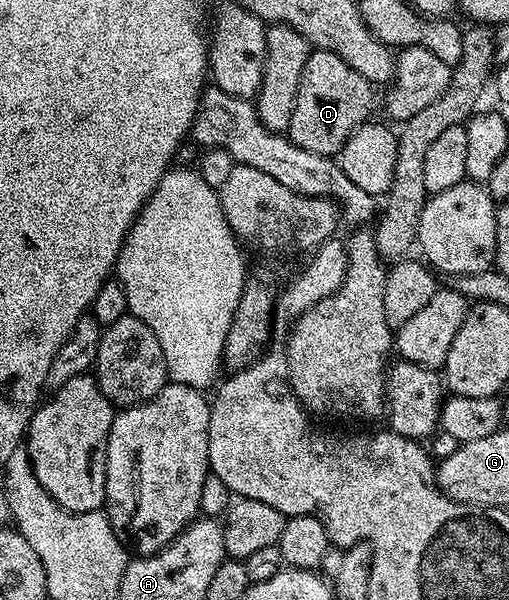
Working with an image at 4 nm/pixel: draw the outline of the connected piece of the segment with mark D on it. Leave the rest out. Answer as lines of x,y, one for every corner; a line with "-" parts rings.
314,50
308,64
304,64
304,72
300,76
300,88
296,92
296,108
292,108
292,124
288,131
290,141
300,148
317,154
337,155
342,145
350,139
350,133
371,117
370,105
374,102
372,83
360,72
348,68
340,56
332,56
327,50

